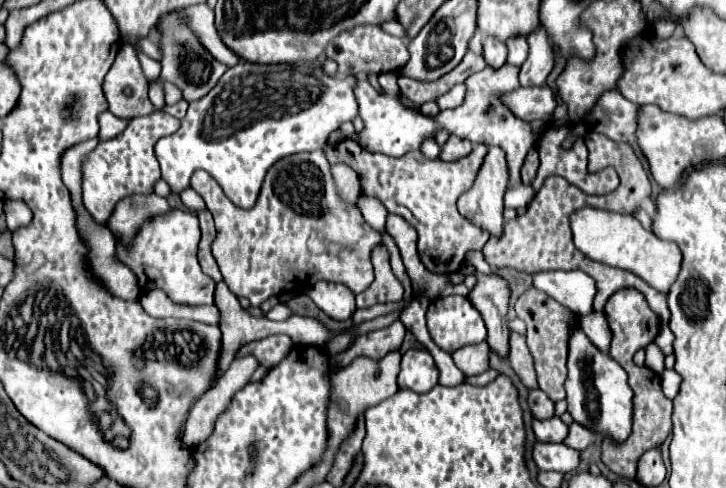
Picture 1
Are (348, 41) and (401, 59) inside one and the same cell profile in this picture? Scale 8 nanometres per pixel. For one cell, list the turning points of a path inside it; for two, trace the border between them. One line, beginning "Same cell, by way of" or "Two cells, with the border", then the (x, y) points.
Same cell, by way of (364, 52)

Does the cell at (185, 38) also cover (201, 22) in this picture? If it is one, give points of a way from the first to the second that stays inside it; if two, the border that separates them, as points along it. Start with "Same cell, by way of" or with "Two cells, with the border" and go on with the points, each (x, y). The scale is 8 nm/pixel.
Two cells, with the border (185, 8), (185, 14), (189, 17), (189, 24), (192, 26), (194, 33), (197, 33), (202, 45), (218, 61), (221, 61), (229, 68)

